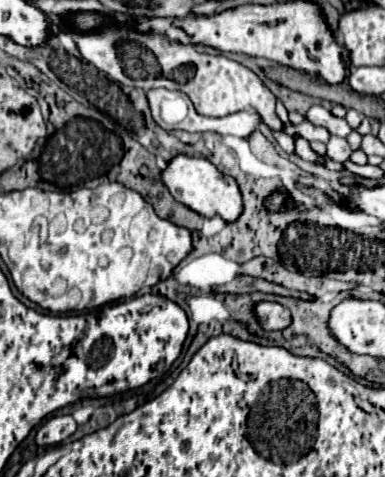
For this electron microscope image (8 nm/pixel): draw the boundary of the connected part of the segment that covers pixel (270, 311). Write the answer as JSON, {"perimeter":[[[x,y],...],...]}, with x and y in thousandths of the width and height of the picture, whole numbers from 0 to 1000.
{"perimeter":[[[670,631],[660,639],[660,660],[686,694],[743,690],[758,677],[758,669],[738,665],[732,656],[743,656],[743,644],[732,644],[727,635],[712,635],[712,631]]]}

